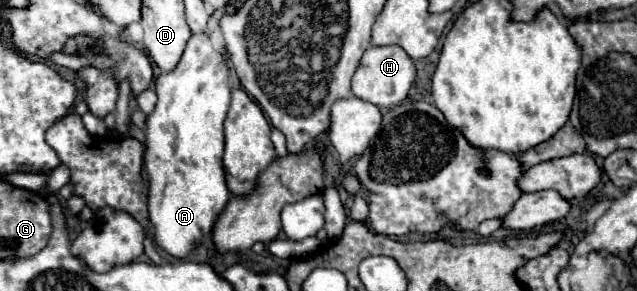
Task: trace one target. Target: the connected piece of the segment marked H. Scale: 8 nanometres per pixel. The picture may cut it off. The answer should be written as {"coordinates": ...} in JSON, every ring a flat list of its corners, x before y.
{"coordinates":[[370,46,364,52,360,66,352,76,352,92,356,98,366,100,378,108,396,106,408,96,414,78,416,78,414,60,400,46]]}

